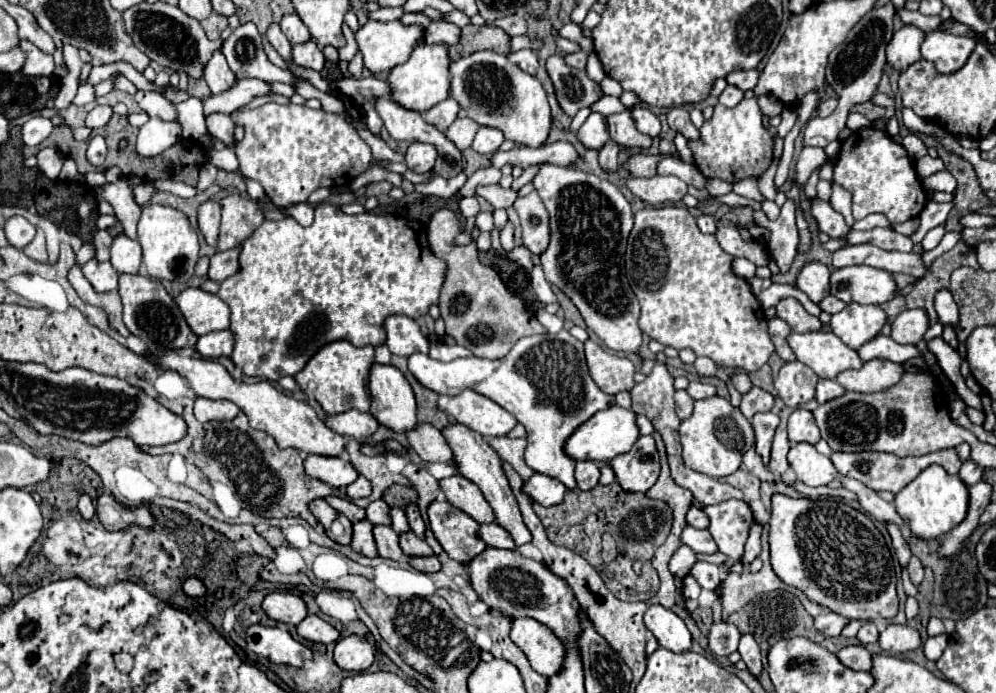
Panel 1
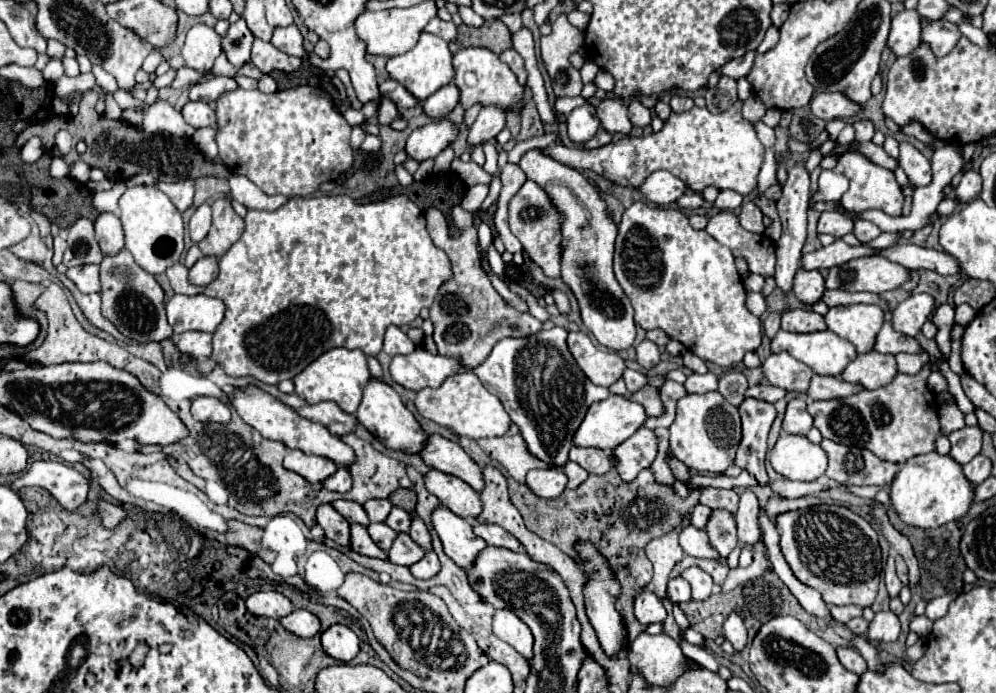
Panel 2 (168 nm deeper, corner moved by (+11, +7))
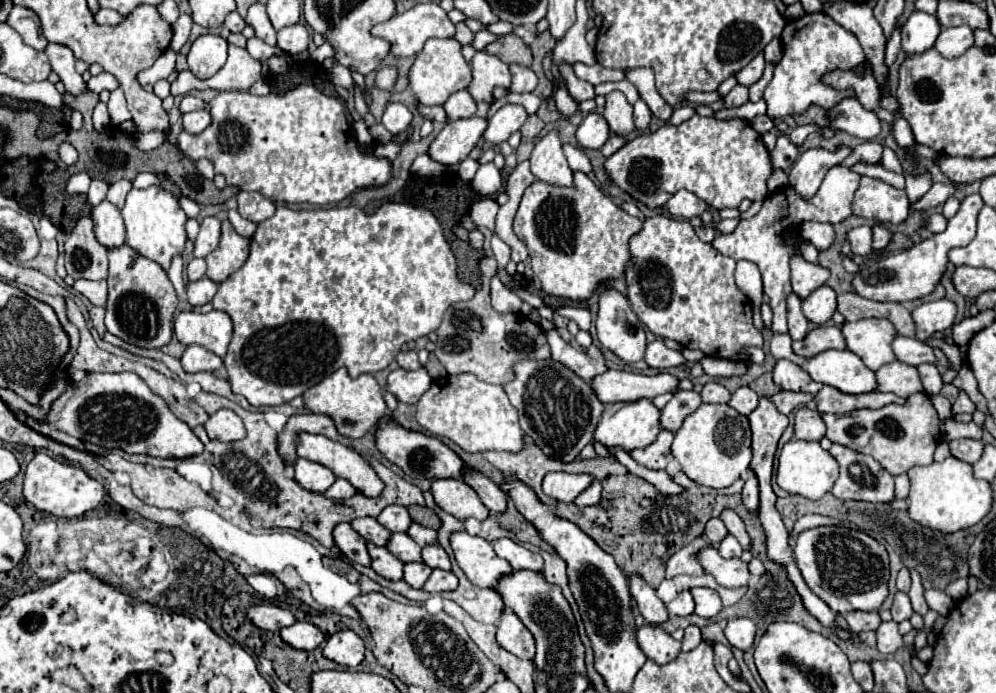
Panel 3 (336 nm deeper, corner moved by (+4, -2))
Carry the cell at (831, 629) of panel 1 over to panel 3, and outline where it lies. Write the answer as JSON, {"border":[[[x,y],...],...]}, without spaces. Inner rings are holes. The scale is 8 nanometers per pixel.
{"border":[[[851,611],[851,613],[845,613],[845,621],[849,625],[849,629],[853,633],[861,633],[861,631],[871,631],[871,629],[877,629],[881,619],[879,615],[873,611],[873,613],[867,613],[867,611]]]}

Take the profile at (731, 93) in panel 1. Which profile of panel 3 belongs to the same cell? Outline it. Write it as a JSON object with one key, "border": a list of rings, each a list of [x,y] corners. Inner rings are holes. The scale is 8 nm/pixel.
{"border":[[[735,85],[729,95],[723,99],[725,107],[741,107],[743,103],[747,103],[747,87],[745,85]]]}

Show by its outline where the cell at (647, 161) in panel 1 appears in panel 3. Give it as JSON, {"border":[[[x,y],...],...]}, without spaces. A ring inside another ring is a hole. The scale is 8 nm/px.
{"border":[[[693,115],[677,127],[663,125],[651,135],[641,135],[605,161],[609,179],[647,207],[663,207],[677,189],[695,193],[713,209],[739,207],[743,199],[763,201],[771,171],[769,151],[747,121],[719,121],[701,115]]]}

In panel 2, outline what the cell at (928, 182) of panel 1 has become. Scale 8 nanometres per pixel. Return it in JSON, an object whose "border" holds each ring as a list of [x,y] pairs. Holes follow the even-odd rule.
{"border":[[[900,144],[898,162],[914,186],[926,186],[932,180],[930,160],[924,158],[912,144]]]}

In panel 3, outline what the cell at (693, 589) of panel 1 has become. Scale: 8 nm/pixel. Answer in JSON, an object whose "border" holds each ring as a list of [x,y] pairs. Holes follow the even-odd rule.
{"border":[[[689,591],[679,593],[673,601],[667,603],[669,615],[691,615],[693,609],[695,609],[695,601],[693,601],[693,595]]]}

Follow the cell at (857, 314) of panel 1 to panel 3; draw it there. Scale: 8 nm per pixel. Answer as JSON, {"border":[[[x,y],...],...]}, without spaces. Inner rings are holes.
{"border":[[[859,319],[845,321],[841,325],[841,333],[847,341],[847,347],[857,353],[871,371],[877,371],[881,365],[895,361],[891,351],[891,341],[897,335],[893,323],[889,319]]]}

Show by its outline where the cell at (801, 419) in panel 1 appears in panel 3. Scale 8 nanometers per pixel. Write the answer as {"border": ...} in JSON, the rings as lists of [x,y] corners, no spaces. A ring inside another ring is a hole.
{"border":[[[801,407],[795,413],[795,437],[803,441],[819,441],[825,435],[825,423],[815,409]]]}

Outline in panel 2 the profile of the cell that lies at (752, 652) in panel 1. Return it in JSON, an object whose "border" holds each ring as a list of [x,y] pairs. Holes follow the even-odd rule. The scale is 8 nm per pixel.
{"border":[[[732,612],[724,620],[724,638],[734,646],[736,652],[740,652],[746,646],[746,626],[736,612]]]}

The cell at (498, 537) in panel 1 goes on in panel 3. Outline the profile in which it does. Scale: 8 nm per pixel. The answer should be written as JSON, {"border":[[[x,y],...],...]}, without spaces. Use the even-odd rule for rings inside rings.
{"border":[[[501,537],[497,541],[493,541],[493,549],[499,557],[507,559],[509,565],[517,571],[517,569],[531,569],[531,571],[541,571],[543,569],[543,559],[539,553],[533,553],[529,549],[525,549],[521,543]]]}

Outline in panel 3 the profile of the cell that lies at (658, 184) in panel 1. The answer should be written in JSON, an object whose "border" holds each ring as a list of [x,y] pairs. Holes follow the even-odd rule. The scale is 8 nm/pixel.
{"border":[[[681,189],[677,191],[667,203],[665,209],[673,215],[673,217],[683,217],[683,219],[691,219],[691,217],[699,217],[705,209],[709,209],[709,205],[705,201],[701,201],[697,195]]]}

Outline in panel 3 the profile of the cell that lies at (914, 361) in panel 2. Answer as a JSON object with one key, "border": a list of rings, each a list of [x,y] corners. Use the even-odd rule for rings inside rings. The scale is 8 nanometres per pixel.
{"border":[[[923,363],[917,367],[919,371],[919,377],[921,377],[921,383],[923,383],[923,389],[931,395],[937,395],[943,387],[943,379],[941,379],[941,373],[937,371],[935,365],[931,363]]]}

